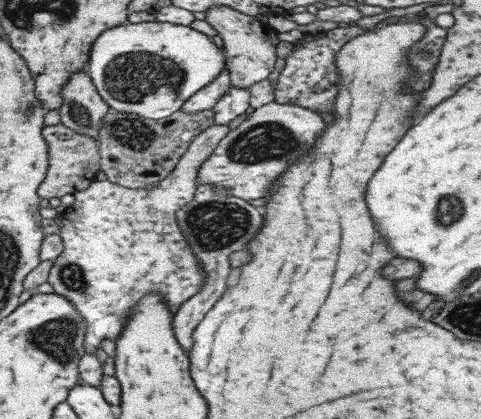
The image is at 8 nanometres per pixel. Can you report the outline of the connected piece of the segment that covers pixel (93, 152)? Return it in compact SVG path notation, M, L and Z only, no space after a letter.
M63 124L43 126L41 135L47 143L47 170L44 181L37 187L37 196L41 199L61 198L63 195L75 194L87 188L99 178L99 152L96 140L87 135L75 133Z

